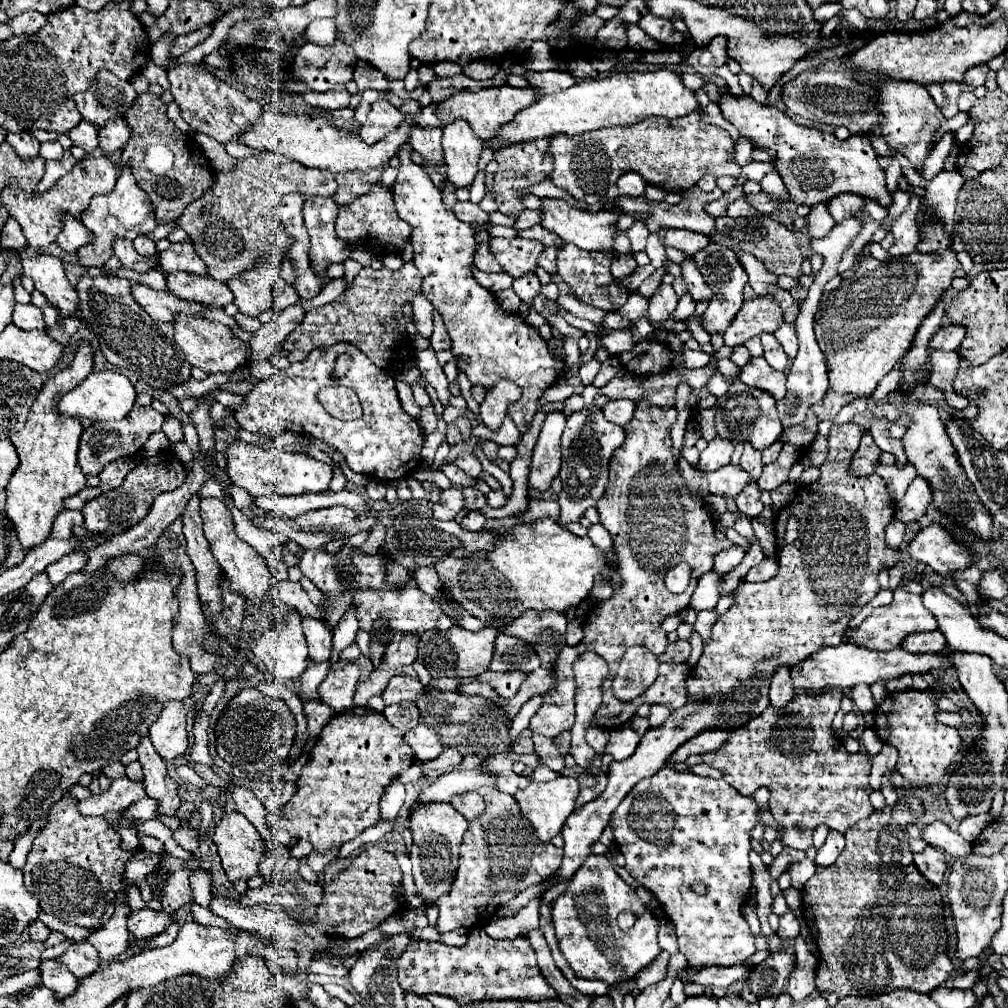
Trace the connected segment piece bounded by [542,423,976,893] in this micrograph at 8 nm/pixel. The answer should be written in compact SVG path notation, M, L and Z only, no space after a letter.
M854 423L834 425L834 431L830 431L830 435L828 435L830 453L821 466L820 479L812 485L804 485L803 490L798 487L794 499L790 501L788 511L790 511L790 515L800 519L800 531L798 531L800 535L792 545L788 545L788 543L780 545L780 549L778 549L780 569L778 569L776 577L772 577L770 581L764 581L764 583L743 581L737 587L734 607L730 607L724 615L720 615L720 619L716 621L716 625L712 629L710 643L704 643L704 653L702 653L698 665L694 667L694 675L688 675L688 681L686 681L688 703L682 709L672 711L670 717L664 721L664 725L648 729L632 757L628 757L626 761L612 761L612 769L608 771L606 791L598 799L576 809L576 813L572 813L572 817L568 817L568 821L564 823L564 829L562 829L562 837L566 841L564 859L562 859L560 869L554 873L554 879L542 885L544 893L552 885L570 879L572 873L576 873L576 869L584 863L584 859L588 855L592 855L592 845L598 843L602 831L610 823L612 811L620 805L620 801L628 795L628 791L638 781L652 777L658 769L662 769L662 765L668 761L668 757L682 743L686 743L688 739L696 737L698 733L702 733L706 729L730 731L730 729L744 727L752 717L758 717L768 707L770 679L778 667L792 669L798 663L802 663L804 659L808 659L810 655L818 653L820 649L840 645L844 629L848 627L848 621L854 617L852 615L854 609L864 607L880 591L876 575L882 567L892 567L906 557L914 557L916 561L930 565L940 577L952 577L954 571L964 571L976 561L976 555L970 549L966 549L958 539L954 539L938 523L932 523L923 528L904 551L900 551L900 549L894 551L886 545L884 527L894 517L894 511L896 511L894 499L890 497L886 483L880 475L860 475L858 477L848 469L848 458L854 457L854 453L858 451L860 437L862 437L860 425L854 425Z

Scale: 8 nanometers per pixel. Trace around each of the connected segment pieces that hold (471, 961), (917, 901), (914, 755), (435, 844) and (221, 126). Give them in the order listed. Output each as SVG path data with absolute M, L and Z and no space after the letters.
M482 929L472 933L464 947L450 947L440 941L412 941L396 961L398 983L408 993L438 993L460 1005L484 999L552 999L552 987L536 967L536 953L524 937L498 941Z
M904 795L902 799L896 801L895 805L874 811L868 819L858 821L852 829L848 829L844 833L846 849L844 849L844 853L840 853L836 863L830 865L830 867L816 865L814 877L802 889L802 915L806 919L810 935L816 943L816 947L818 947L818 953L820 953L820 961L818 961L818 969L816 969L816 989L822 993L822 997L828 999L830 1005L834 1005L844 995L872 997L872 995L882 995L888 989L912 989L912 991L918 991L918 993L928 993L928 991L934 991L938 985L942 985L952 975L952 971L956 969L956 965L952 963L952 959L946 953L948 951L948 935L946 935L946 927L944 927L944 903L942 903L942 897L940 897L940 889L936 889L932 883L928 883L928 881L924 881L924 877L920 877L918 869L912 863L912 851L910 851L910 845L908 845L906 826L918 824L919 815L922 811L923 807L918 797Z
M936 689L926 691L902 691L886 697L882 705L876 707L876 725L874 731L880 735L884 743L890 743L898 749L900 759L896 763L896 771L914 787L920 785L940 785L946 783L952 769L956 767L956 759L962 747L960 733L952 727L938 723L936 719L936 699L946 697L946 693Z
M432 803L412 811L410 831L414 835L414 845L410 861L414 865L414 881L422 893L422 901L438 901L440 895L444 895L446 889L452 885L454 873L458 869L458 847L466 829L466 817L462 813L456 813L450 803Z
M176 65L168 71L168 79L170 79L170 93L174 95L174 101L180 107L180 117L190 125L192 131L206 133L220 143L232 141L232 137L240 135L260 117L256 107L246 107L246 105L260 105L258 101L252 101L242 91L222 83L202 65Z

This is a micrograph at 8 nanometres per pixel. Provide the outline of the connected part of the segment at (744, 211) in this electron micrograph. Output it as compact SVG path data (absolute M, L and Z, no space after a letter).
M746 197L734 201L732 205L728 205L728 215L732 217L744 217L744 215L756 215L756 209L746 201Z

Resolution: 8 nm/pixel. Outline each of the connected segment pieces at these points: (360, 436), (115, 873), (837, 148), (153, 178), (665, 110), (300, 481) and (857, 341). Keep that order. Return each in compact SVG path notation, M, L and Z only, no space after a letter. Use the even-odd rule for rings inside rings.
M336 343L325 350L316 349L304 361L278 369L272 377L258 381L238 407L236 421L242 429L266 439L278 439L278 433L284 431L320 439L340 451L352 471L380 481L408 479L422 461L420 451L426 437L424 431L420 431L418 421L400 407L392 375L376 369L360 349L352 349L352 345L344 343ZM342 353L352 357L352 365L342 377L334 377L334 359ZM324 385L346 385L356 389L364 417L356 421L340 421L328 415L316 401L316 393Z
M62 797L50 809L48 825L34 839L32 851L28 853L26 865L22 869L24 883L26 889L40 901L44 913L52 913L78 927L94 929L100 925L100 917L104 915L104 895L108 891L116 893L116 889L120 889L120 869L124 869L124 861L128 861L128 857L132 857L132 853L120 849L120 835L110 829L104 817L80 817L80 813L76 813L76 799Z
M722 95L720 107L722 107L722 115L740 131L740 135L750 139L754 147L770 151L770 155L776 157L776 169L778 169L780 177L784 179L786 189L790 191L792 201L796 205L816 205L820 201L832 199L836 193L858 193L858 195L864 195L864 197L884 205L884 207L892 205L892 195L886 189L884 171L880 169L876 151L870 145L870 139L866 135L850 135L846 141L840 141L832 133L824 133L818 129L798 125L784 111L780 111L776 107L764 107L764 105L756 103L752 97L736 99L734 95Z
M150 91L138 95L136 101L130 105L128 113L124 113L124 117L126 117L128 125L132 127L132 137L122 151L122 165L128 163L132 167L138 187L144 189L148 193L148 197L152 199L152 203L156 205L156 223L164 225L164 223L176 221L188 203L200 199L204 195L204 191L208 191L214 185L214 169L210 167L208 159L204 157L200 145L190 135L184 135L182 131L178 131L176 125L166 117L166 105L160 101L158 95L152 95Z
M658 69L650 73L614 73L606 79L594 81L578 81L570 89L542 95L534 105L516 113L514 121L504 125L500 133L490 141L494 145L500 143L516 143L516 141L532 141L538 137L552 137L558 133L576 135L584 131L594 131L612 125L630 125L642 121L650 115L656 117L682 117L696 111L700 105L696 101L694 91L690 91L682 77L668 69Z
M234 443L226 451L226 473L232 483L246 489L252 497L260 495L304 495L326 491L332 479L332 465L316 461L304 453L286 453L282 449L260 449L250 443Z
M952 249L936 253L910 253L878 261L862 257L852 279L842 281L834 291L822 297L814 331L828 365L828 393L812 405L818 419L834 419L854 397L868 397L876 391L880 379L906 355L922 319L936 307L942 289L950 287L954 277L966 275Z

